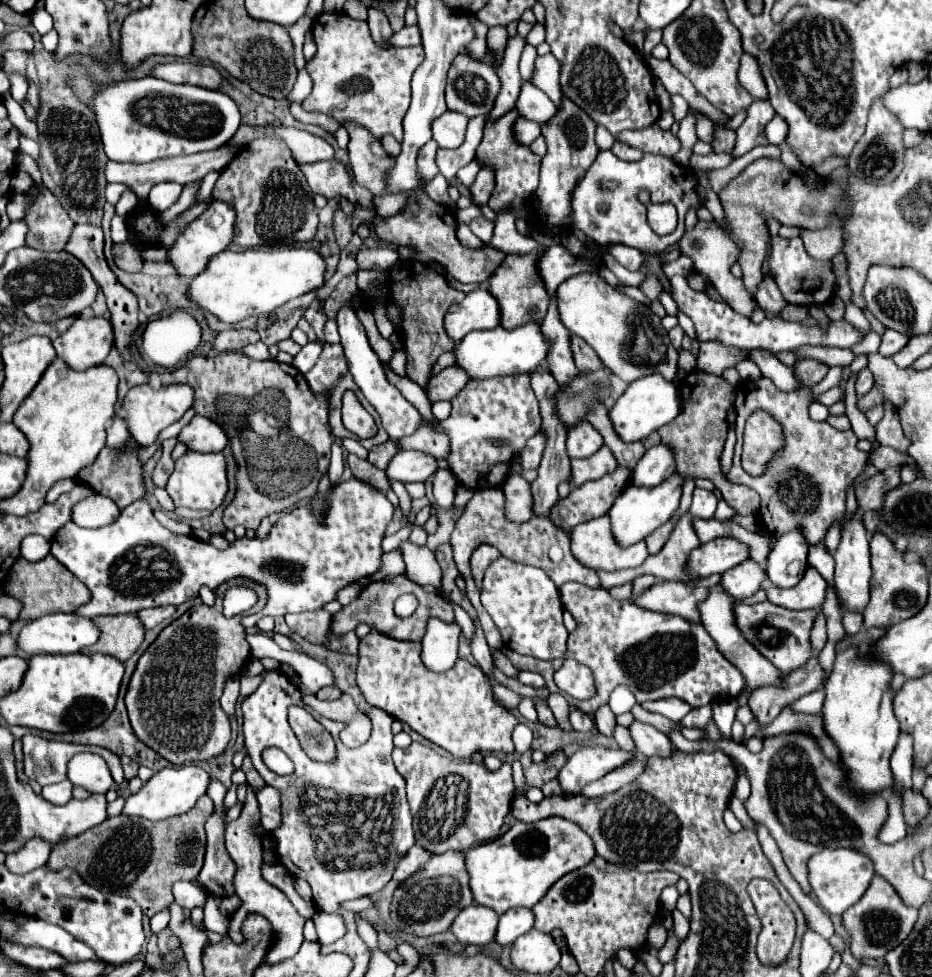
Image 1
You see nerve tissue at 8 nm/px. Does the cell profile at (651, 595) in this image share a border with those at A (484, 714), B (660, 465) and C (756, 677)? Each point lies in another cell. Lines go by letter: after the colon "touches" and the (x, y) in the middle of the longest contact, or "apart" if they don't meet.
A: apart
B: apart
C: touches (702, 599)

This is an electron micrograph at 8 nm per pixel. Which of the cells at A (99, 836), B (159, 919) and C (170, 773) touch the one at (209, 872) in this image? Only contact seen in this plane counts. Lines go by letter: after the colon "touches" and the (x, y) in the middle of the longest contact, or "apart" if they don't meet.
A: touches (205, 833)
B: apart
C: touches (208, 786)

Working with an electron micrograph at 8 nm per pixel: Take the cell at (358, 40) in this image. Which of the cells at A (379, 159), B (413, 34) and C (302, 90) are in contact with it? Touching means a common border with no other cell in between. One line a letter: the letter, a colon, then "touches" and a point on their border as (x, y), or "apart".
A: touches (364, 126)
B: touches (404, 46)
C: touches (311, 81)

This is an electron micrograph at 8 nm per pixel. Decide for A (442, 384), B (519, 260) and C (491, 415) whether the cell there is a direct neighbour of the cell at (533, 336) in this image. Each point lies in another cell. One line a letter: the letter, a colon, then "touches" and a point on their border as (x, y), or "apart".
A: touches (464, 369)
B: touches (520, 325)
C: touches (500, 375)

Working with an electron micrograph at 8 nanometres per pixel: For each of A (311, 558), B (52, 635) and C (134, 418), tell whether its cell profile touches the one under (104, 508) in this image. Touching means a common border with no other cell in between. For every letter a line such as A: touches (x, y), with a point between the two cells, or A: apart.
A: touches (96, 527)
B: apart
C: apart

